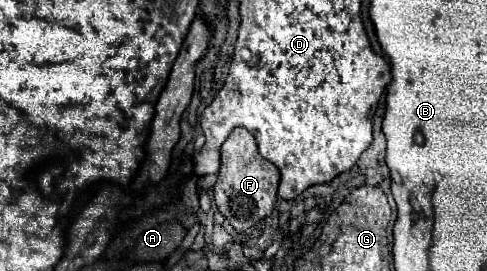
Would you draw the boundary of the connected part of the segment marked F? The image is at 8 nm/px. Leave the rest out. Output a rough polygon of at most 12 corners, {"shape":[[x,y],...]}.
{"shape":[[245,127],[221,147],[213,189],[237,231],[277,203],[279,169]]}

